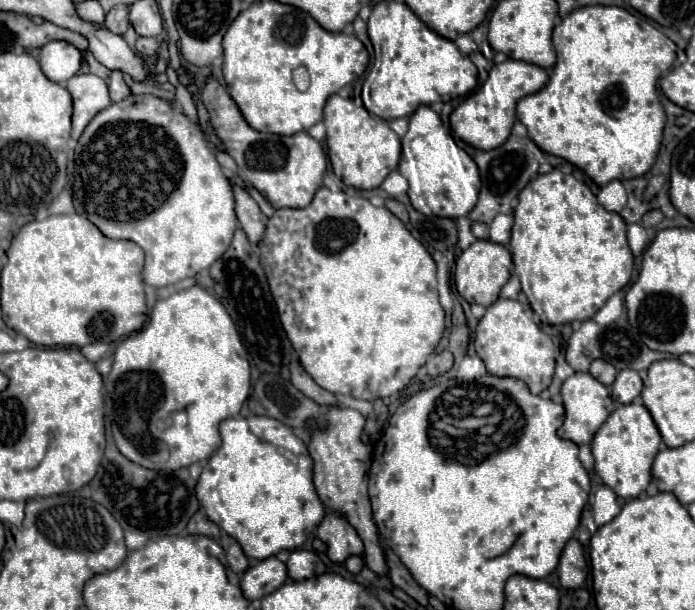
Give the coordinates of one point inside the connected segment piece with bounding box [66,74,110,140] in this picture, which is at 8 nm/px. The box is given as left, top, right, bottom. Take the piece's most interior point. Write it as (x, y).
(90, 94)

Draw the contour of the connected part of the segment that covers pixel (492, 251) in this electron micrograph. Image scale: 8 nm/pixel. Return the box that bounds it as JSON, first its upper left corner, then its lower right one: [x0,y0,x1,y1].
[454,240,512,306]

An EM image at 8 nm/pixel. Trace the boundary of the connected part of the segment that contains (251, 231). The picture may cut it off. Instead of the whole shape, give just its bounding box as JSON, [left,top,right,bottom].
[232,186,268,244]

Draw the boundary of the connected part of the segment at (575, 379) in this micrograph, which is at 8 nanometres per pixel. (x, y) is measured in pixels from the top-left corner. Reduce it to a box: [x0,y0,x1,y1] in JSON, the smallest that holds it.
[558,372,616,444]

